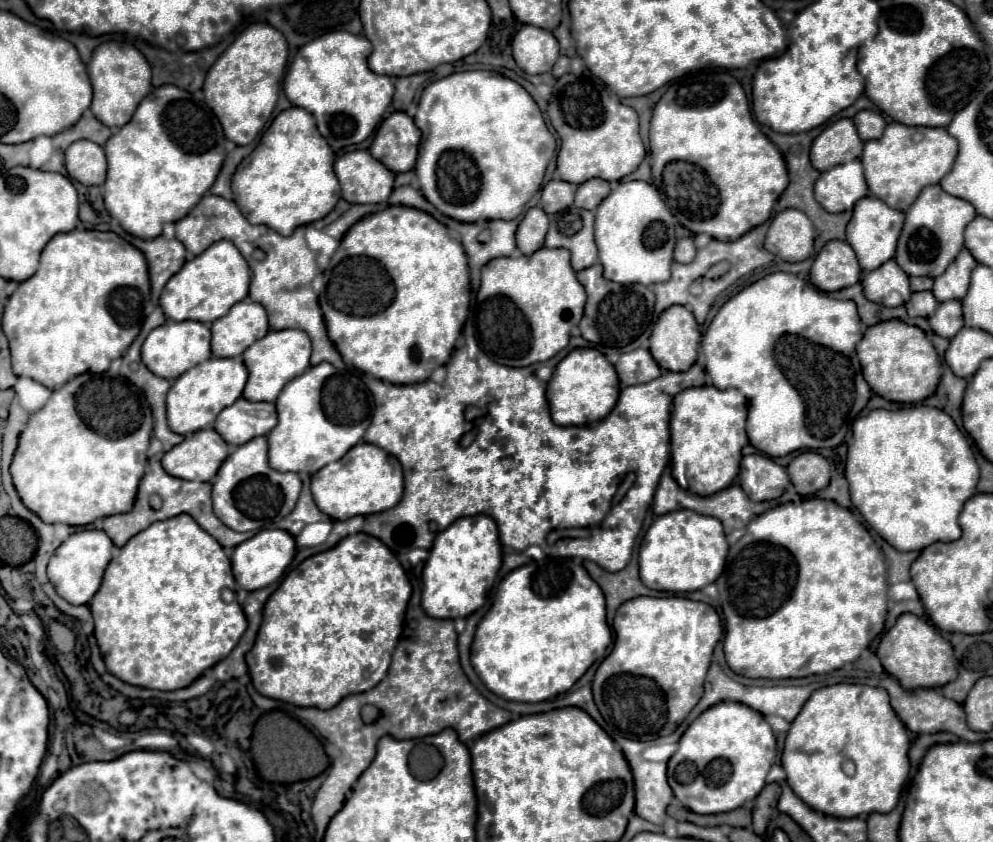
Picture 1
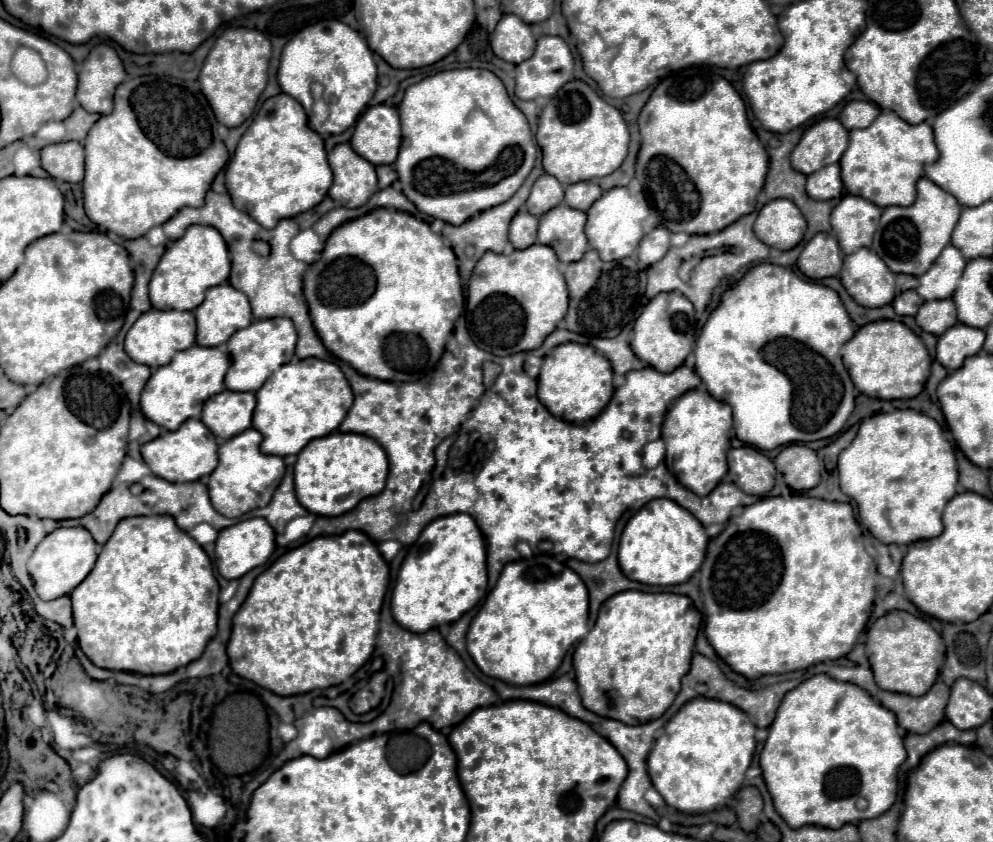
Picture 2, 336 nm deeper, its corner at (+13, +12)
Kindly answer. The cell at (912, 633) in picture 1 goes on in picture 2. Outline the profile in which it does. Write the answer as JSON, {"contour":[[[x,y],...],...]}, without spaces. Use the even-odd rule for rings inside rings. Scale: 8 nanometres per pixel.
{"contour":[[[890,610],[870,626],[866,638],[866,656],[880,688],[908,696],[922,696],[938,676],[946,656],[946,646],[940,634],[926,620],[904,610]]]}

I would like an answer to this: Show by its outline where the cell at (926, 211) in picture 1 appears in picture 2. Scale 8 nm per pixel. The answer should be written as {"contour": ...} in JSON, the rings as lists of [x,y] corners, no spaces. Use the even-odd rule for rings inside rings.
{"contour":[[[920,178],[918,184],[918,198],[912,206],[888,206],[882,210],[882,220],[878,224],[872,250],[888,264],[892,272],[922,276],[932,262],[938,258],[944,246],[950,244],[952,228],[960,218],[962,206],[958,200],[944,192],[940,186],[932,184],[928,178]]]}

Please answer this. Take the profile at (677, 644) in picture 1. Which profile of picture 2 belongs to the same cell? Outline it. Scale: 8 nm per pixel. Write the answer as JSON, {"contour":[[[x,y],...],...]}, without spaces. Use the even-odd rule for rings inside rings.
{"contour":[[[626,590],[608,598],[598,612],[594,628],[574,650],[576,684],[582,696],[582,704],[590,712],[620,720],[622,724],[644,724],[660,718],[672,706],[676,694],[680,692],[680,680],[690,670],[700,622],[702,614],[694,608],[692,600],[682,594]]]}

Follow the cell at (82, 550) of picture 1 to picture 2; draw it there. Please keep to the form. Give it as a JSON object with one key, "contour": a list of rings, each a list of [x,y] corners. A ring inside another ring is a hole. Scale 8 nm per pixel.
{"contour":[[[84,526],[76,528],[56,528],[50,532],[34,550],[28,560],[28,572],[34,580],[34,588],[42,600],[56,600],[68,596],[94,568],[96,562],[96,542]]]}

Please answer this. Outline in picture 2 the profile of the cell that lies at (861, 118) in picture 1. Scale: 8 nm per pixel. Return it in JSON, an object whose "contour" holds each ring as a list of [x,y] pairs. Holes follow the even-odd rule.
{"contour":[[[854,100],[848,102],[840,112],[840,122],[846,130],[854,128],[868,128],[868,124],[874,122],[874,118],[880,114],[880,108],[876,108],[868,100]]]}

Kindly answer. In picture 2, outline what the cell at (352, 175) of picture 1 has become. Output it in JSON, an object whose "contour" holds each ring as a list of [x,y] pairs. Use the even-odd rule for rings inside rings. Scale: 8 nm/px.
{"contour":[[[338,144],[328,154],[334,172],[334,184],[328,196],[346,208],[360,208],[378,190],[376,170],[368,160],[358,156],[350,144]]]}

